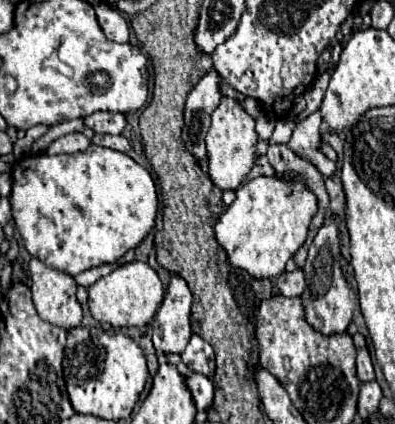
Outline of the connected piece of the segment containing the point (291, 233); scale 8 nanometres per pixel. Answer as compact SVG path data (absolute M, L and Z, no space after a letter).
M261 175L261 177L251 179L249 183L241 185L237 189L237 199L219 217L219 221L215 225L215 235L217 235L219 245L223 245L223 249L227 249L227 255L229 255L231 265L245 269L255 279L263 279L263 277L271 279L271 277L283 273L285 263L305 243L307 231L309 231L309 223L311 223L311 219L313 219L315 213L317 213L317 197L305 185L305 181L301 177L295 177L291 181L291 179L279 177L279 175L273 175L273 177Z

